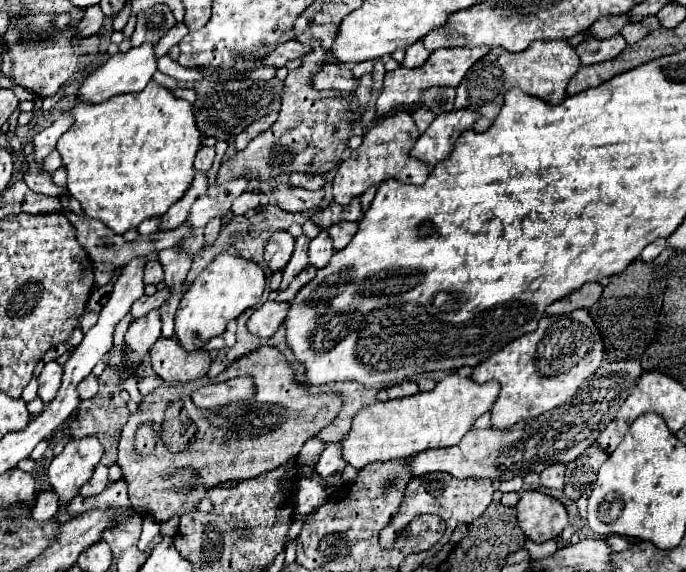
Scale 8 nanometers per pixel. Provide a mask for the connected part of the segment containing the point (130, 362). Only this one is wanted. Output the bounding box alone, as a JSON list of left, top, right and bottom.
[125,310,161,370]

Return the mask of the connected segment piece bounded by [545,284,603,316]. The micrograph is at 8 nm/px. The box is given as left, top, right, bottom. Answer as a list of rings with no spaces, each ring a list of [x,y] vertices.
[[[585,284],[579,292],[563,298],[563,300],[557,300],[555,304],[551,304],[547,310],[545,310],[545,316],[555,316],[555,314],[569,314],[571,310],[577,310],[577,308],[591,308],[599,296],[601,296],[603,288],[601,284]]]

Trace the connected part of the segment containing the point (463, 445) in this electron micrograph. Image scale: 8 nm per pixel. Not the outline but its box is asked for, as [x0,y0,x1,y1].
[409,360,643,480]

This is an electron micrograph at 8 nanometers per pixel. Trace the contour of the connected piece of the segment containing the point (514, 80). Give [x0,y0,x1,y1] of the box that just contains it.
[455,40,581,130]

